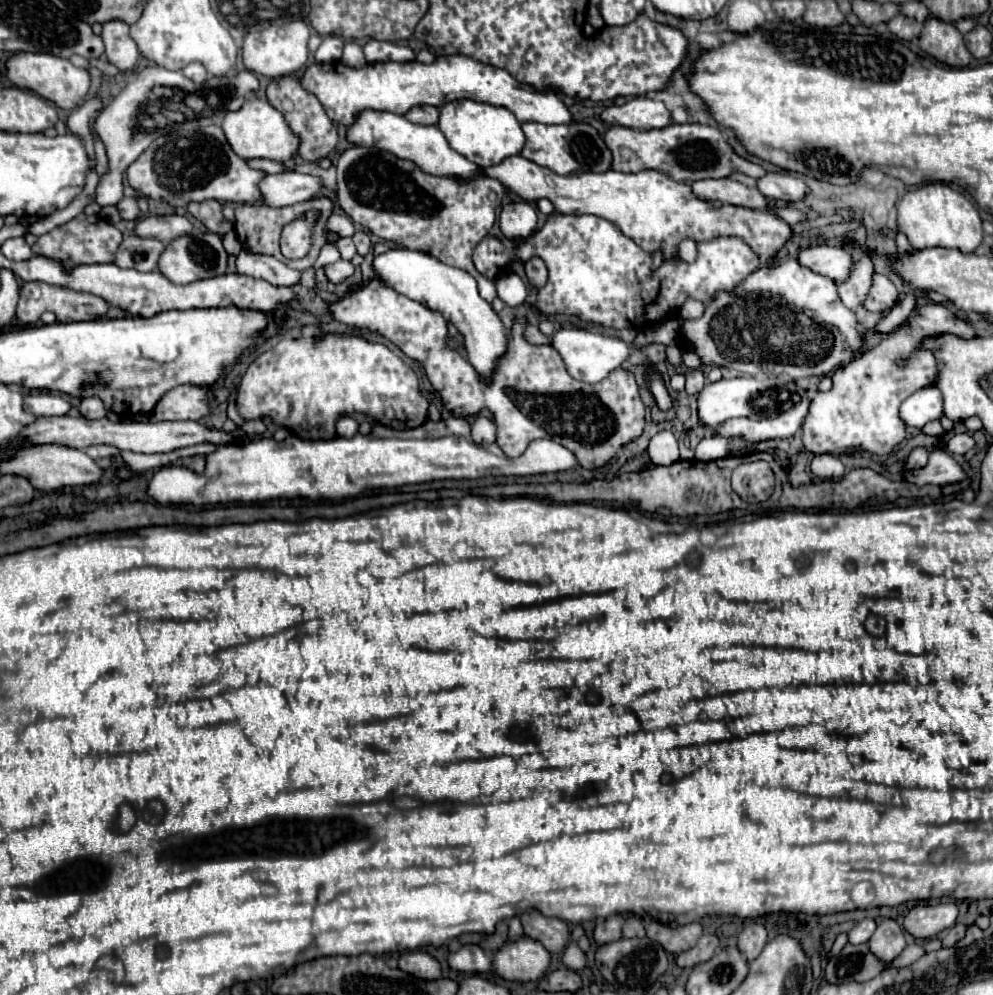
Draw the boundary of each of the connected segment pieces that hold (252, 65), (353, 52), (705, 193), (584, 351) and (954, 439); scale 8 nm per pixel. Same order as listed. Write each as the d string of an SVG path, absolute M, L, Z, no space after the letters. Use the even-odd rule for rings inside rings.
M293 20L289 24L283 26L269 26L263 32L255 32L255 34L247 34L245 42L243 42L243 62L245 68L269 78L281 78L281 76L289 76L297 70L301 70L307 64L309 58L309 42L311 30L303 20Z
M345 42L345 50L343 50L343 58L341 58L343 64L349 64L353 68L359 68L359 66L365 66L365 54L363 54L363 48L357 44L357 42Z
M729 178L721 180L699 180L693 182L693 192L705 200L719 200L723 204L743 206L743 208L767 208L767 198L757 190Z
M595 324L591 330L574 326L561 328L561 330L557 330L557 334L553 334L553 342L551 344L561 354L569 374L573 378L577 378L577 380L591 382L591 384L593 382L601 382L605 376L609 376L609 372L619 368L629 356L627 342L623 342L623 340L619 340L619 338L614 336L595 333Z
M963 432L963 434L953 434L953 436L947 440L947 446L945 446L945 448L947 448L951 454L965 454L965 452L969 452L973 446L975 446L975 440L971 438L971 434Z

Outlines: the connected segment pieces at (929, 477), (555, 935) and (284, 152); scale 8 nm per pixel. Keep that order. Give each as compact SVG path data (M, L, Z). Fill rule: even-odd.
M933 450L929 454L929 462L925 468L917 470L903 470L903 478L913 484L935 484L935 486L945 486L945 484L955 484L963 480L963 470L961 466L953 460L953 456L947 450Z
M529 910L529 912L521 914L521 924L529 938L539 940L553 954L563 952L563 948L569 940L567 924L559 918L543 916L539 910Z
M251 98L237 112L229 112L221 128L233 152L237 152L237 156L241 158L269 158L281 162L281 160L289 160L299 146L299 140L289 130L287 122L283 120L283 114L277 112L267 100L259 100L259 98Z

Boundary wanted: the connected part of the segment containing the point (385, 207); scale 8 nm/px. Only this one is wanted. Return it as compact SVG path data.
M351 146L339 156L339 162L337 162L337 202L353 222L369 228L375 236L385 238L391 244L397 244L409 250L421 250L429 256L435 256L443 264L461 268L471 276L475 276L477 280L481 280L481 274L473 264L473 250L495 224L497 206L501 204L503 194L505 194L505 188L499 180L479 176L459 184L451 178L425 174L413 162L401 160L395 154L379 150L375 146L371 148Z

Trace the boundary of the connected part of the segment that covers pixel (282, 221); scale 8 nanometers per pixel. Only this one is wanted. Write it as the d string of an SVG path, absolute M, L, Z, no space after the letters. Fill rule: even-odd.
M315 196L315 198L311 198L311 200L305 200L305 202L301 202L301 204L297 204L297 206L289 206L289 208L259 208L259 204L239 204L239 206L235 208L235 232L237 232L237 240L243 244L243 248L245 248L247 252L275 256L277 260L285 262L287 266L291 266L291 268L295 268L295 270L307 270L307 268L313 268L313 264L315 264L315 260L317 260L317 256L319 256L319 250L329 242L329 238L327 238L327 234L329 234L329 230L327 230L327 220L329 220L329 216L333 214L333 210L335 210L335 204L333 204L333 200L329 200L327 196ZM309 208L319 208L319 210L321 210L321 220L319 220L317 226L315 226L315 232L321 234L321 246L313 246L311 252L309 252L305 258L287 260L287 258L281 254L281 250L279 250L279 234L281 234L281 230L283 230L283 226L285 226L287 222L291 222L293 218L297 218L297 214L301 214L301 212L305 212L305 210L309 210Z

